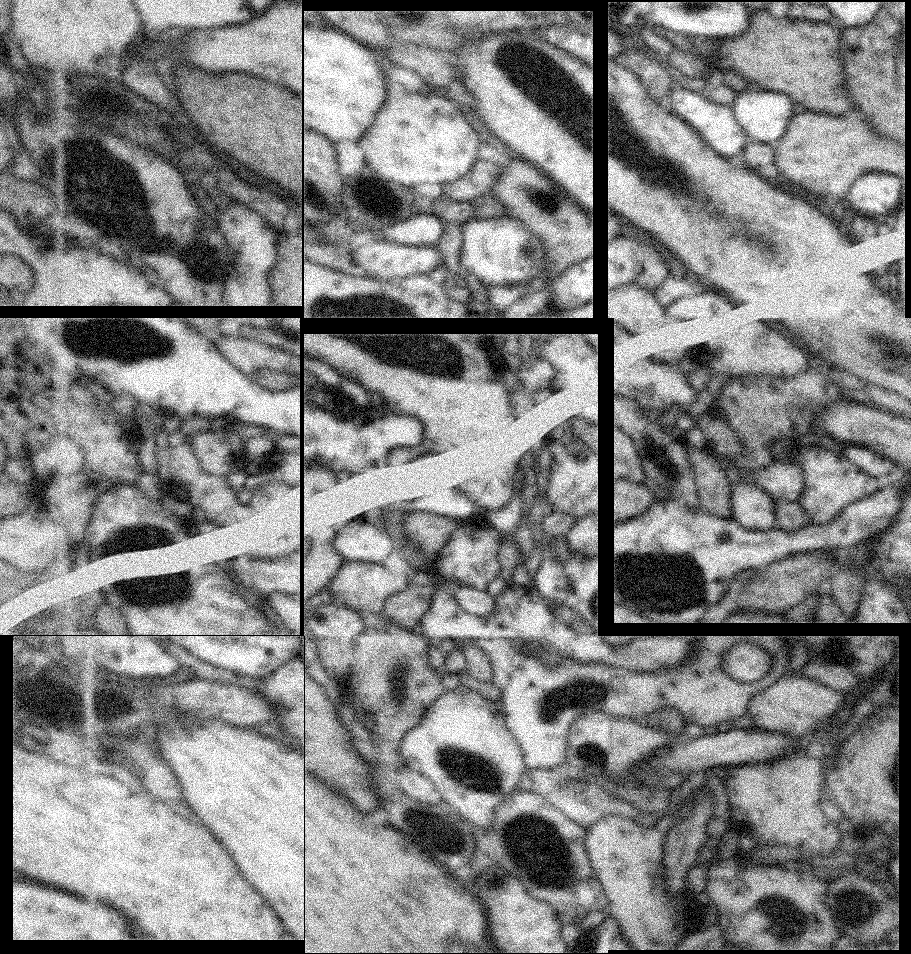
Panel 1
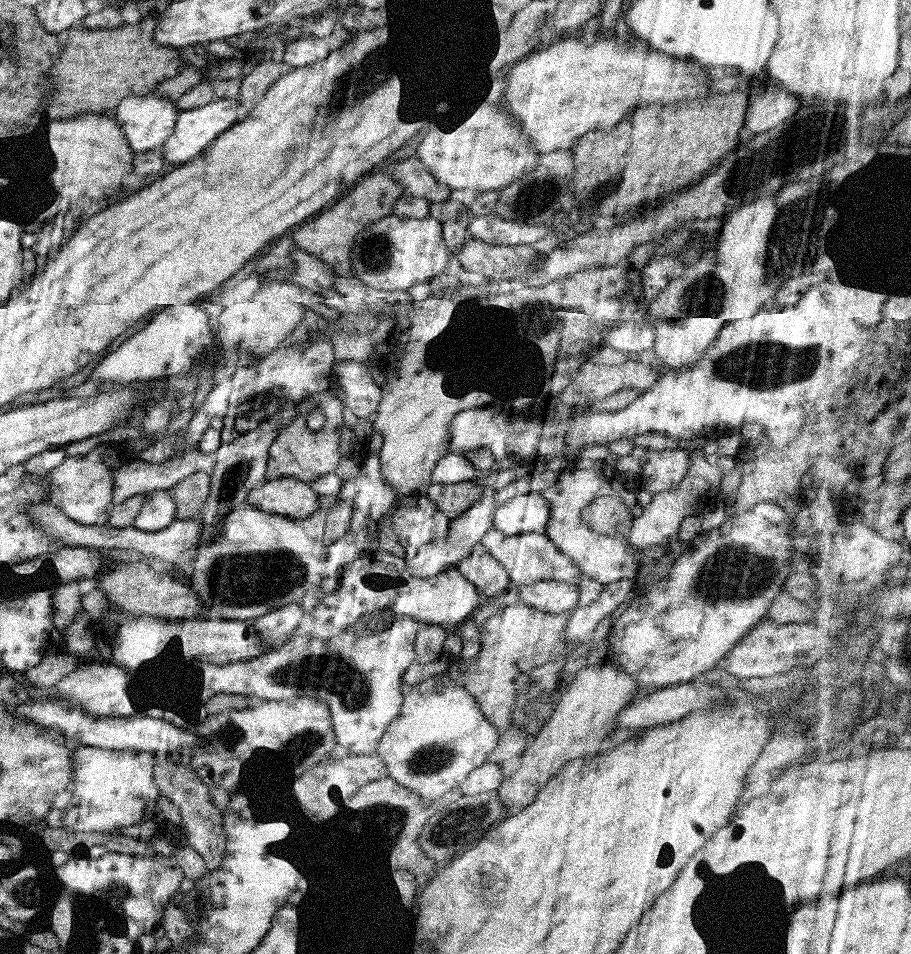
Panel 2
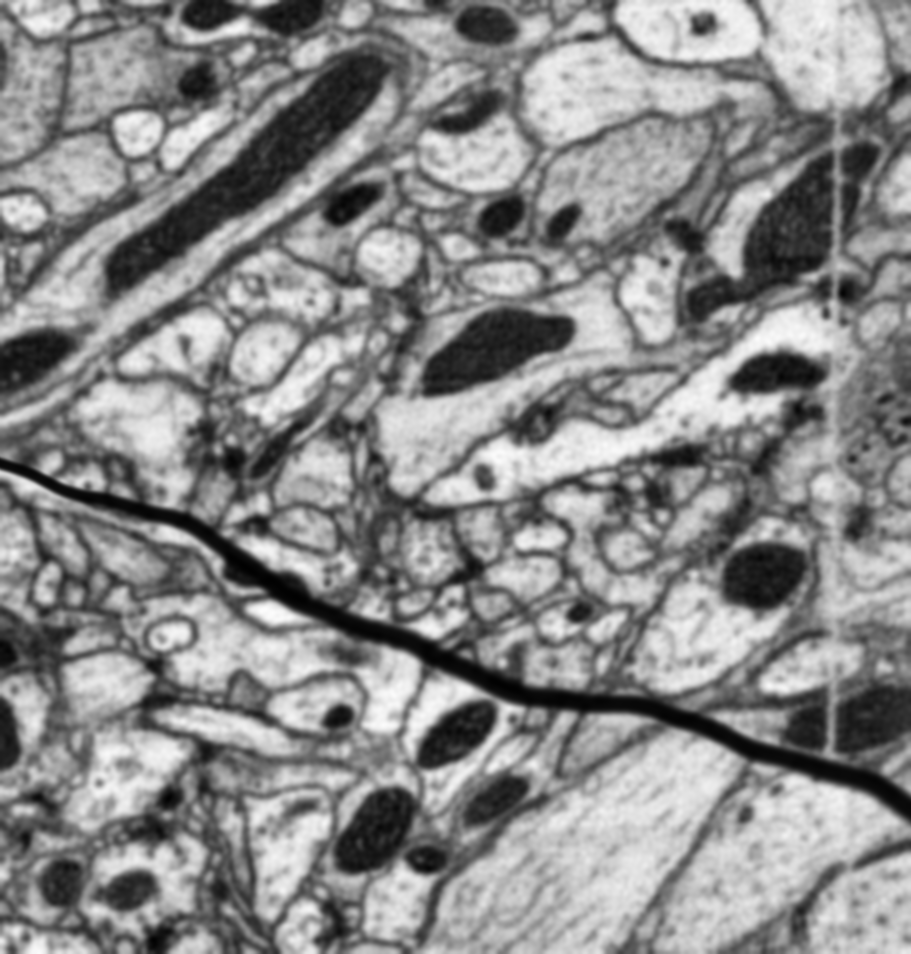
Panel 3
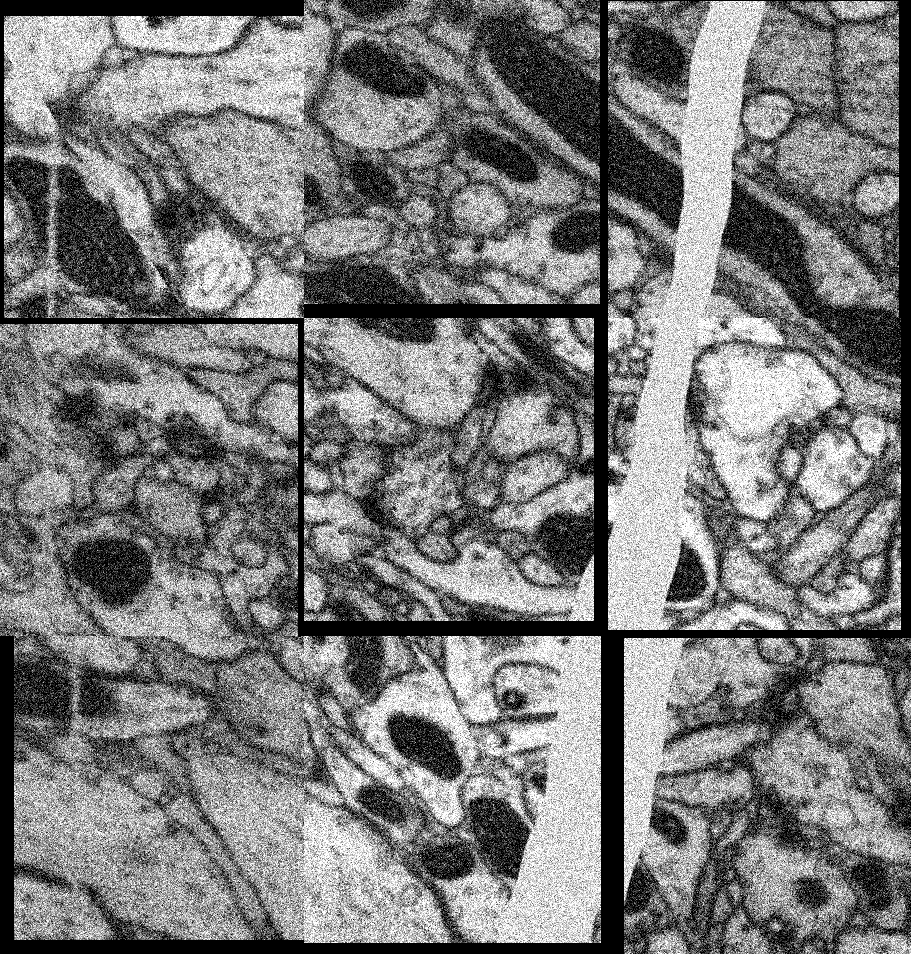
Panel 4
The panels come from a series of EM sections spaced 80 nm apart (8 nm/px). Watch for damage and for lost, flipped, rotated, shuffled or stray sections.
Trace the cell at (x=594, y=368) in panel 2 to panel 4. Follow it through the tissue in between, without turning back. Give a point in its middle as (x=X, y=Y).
(x=239, y=392)

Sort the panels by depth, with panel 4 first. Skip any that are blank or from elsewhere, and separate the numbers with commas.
4, 3, 1, 2

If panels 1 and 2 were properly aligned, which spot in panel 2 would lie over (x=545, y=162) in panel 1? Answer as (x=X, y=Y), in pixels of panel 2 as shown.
(x=360, y=162)

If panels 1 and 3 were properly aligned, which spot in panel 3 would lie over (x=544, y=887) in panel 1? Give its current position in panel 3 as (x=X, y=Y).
(x=376, y=864)

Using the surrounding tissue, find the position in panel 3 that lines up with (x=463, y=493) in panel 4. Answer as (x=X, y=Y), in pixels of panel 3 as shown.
(x=383, y=553)

